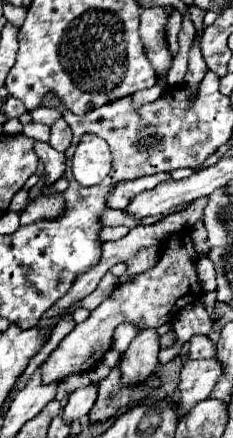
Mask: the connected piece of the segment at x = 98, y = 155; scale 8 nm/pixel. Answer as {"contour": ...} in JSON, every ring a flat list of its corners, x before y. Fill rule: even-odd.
{"contour":[[84,135,72,159,74,179,84,185,98,185,110,173,108,143,96,135]]}

